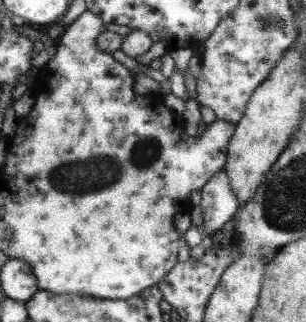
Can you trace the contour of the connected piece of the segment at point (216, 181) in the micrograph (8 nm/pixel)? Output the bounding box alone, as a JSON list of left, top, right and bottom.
[198,169,240,239]

